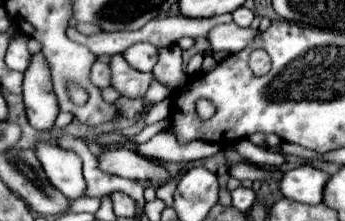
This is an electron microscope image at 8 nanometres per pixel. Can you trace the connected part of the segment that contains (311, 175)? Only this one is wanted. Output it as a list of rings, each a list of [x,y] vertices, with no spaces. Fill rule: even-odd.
[[[298,166],[286,172],[280,180],[280,192],[284,198],[304,202],[304,204],[318,204],[324,196],[324,186],[328,182],[328,174],[312,168],[312,166]]]

